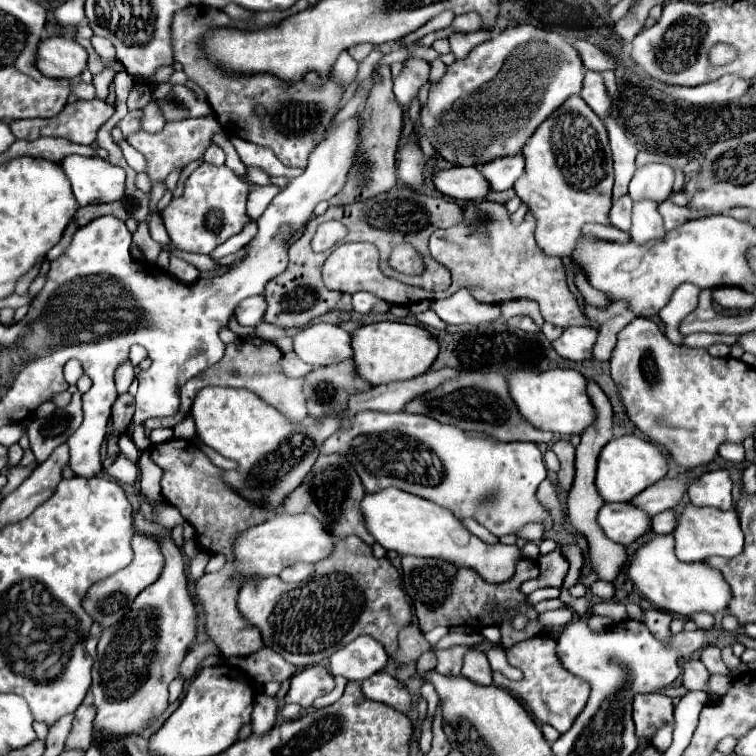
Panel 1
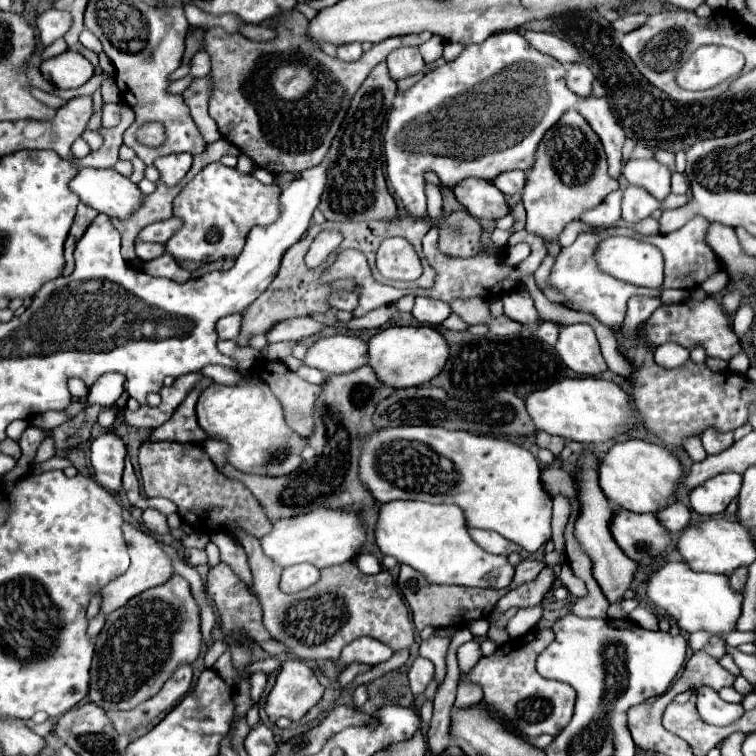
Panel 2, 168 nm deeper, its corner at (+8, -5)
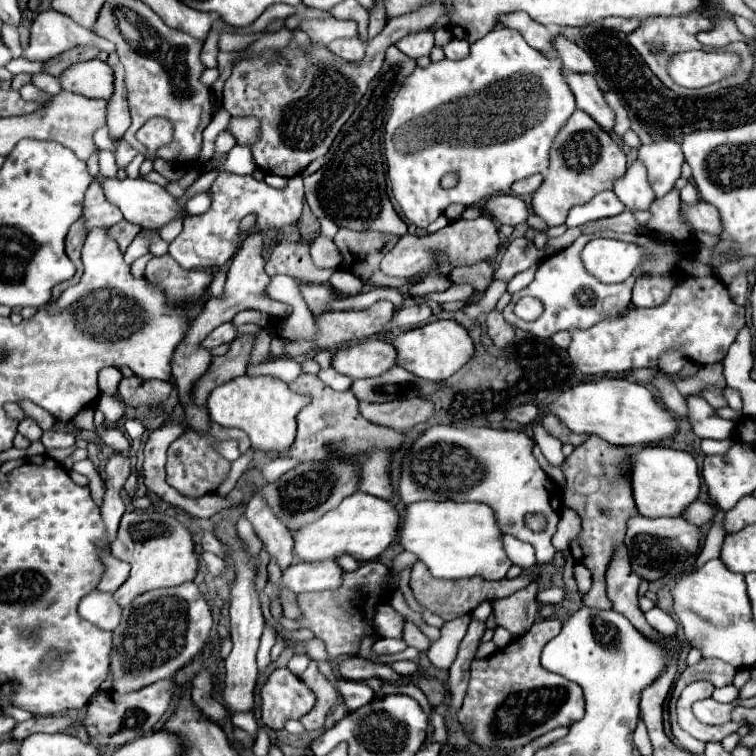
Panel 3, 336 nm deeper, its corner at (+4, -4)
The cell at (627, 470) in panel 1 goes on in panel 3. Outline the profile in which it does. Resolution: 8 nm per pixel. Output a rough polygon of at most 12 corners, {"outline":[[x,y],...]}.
{"outline":[[648,445],[630,459],[644,517],[676,517],[696,501],[690,453]]}

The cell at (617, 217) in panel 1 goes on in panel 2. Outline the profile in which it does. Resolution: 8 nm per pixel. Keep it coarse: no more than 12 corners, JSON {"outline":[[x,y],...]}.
{"outline":[[622,190],[608,194],[600,206],[580,214],[592,226],[620,220]]}

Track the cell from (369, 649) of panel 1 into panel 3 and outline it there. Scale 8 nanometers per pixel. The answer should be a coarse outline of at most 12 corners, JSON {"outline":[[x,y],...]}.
{"outline":[[378,639],[372,645],[376,655],[400,653],[402,639]]}

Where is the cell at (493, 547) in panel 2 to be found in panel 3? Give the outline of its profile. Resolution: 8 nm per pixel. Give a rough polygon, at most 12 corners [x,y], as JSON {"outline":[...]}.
{"outline":[[502,535],[504,551],[522,569],[536,565],[534,547]]}

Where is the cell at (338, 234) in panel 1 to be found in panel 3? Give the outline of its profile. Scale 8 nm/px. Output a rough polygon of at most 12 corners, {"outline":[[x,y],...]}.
{"outline":[[324,235],[312,241],[310,255],[316,267],[338,267],[340,251]]}

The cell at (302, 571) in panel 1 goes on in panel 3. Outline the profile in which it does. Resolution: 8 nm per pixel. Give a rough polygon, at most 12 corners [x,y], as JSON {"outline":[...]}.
{"outline":[[334,561],[296,563],[282,573],[294,593],[340,587]]}

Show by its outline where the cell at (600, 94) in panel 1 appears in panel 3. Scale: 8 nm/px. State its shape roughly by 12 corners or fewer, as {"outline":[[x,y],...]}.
{"outline":[[562,35],[556,53],[566,71],[594,73],[590,55]]}

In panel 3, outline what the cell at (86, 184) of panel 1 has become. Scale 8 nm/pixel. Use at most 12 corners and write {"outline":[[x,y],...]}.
{"outline":[[98,175],[104,197],[146,229],[170,223],[178,205],[144,179]]}

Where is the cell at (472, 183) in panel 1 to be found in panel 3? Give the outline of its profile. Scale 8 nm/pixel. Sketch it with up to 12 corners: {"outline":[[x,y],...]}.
{"outline":[[492,195],[482,207],[506,225],[526,221],[526,203],[516,195]]}

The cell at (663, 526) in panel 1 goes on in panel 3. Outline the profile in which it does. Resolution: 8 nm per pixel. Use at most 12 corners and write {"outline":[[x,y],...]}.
{"outline":[[702,501],[690,503],[682,517],[692,525],[704,525],[714,509]]}

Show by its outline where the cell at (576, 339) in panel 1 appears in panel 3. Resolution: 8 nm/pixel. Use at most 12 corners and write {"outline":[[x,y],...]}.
{"outline":[[718,277],[572,329],[584,375],[726,357],[744,307]]}

